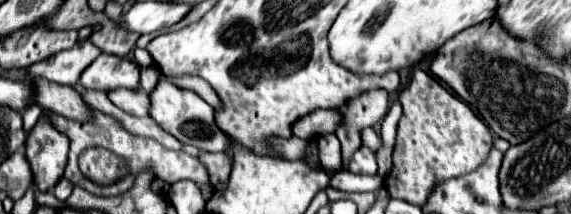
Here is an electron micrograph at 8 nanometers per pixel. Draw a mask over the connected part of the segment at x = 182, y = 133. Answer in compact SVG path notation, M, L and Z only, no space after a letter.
M161 80L157 84L157 88L151 92L149 102L151 102L149 116L165 132L175 136L181 144L191 144L191 146L197 146L199 150L205 150L205 152L223 152L231 144L231 140L217 128L217 124L213 120L213 108L195 92L181 90L175 84Z

